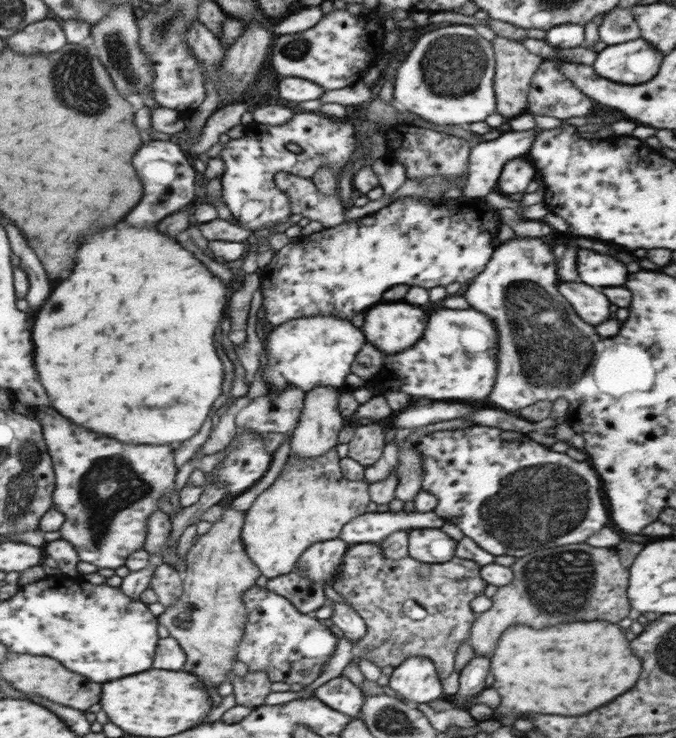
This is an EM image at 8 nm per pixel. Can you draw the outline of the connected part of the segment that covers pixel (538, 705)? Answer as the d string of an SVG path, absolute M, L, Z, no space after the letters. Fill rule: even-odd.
M595 620L595 622L571 622L571 624L559 624L559 626L553 626L553 628L545 628L545 630L531 630L527 626L515 626L513 624L508 627L507 630L500 635L501 644L496 644L497 652L491 656L491 674L495 676L493 680L493 688L497 690L497 694L501 696L499 705L494 708L492 712L492 718L499 720L499 722L513 722L517 716L525 716L525 714L557 714L557 716L581 716L581 714L587 714L607 702L611 702L613 698L617 698L619 694L627 692L635 680L640 678L639 672L643 666L639 666L639 658L635 658L631 646L629 646L629 632L621 630L619 624L607 624L607 622L601 622L601 620Z

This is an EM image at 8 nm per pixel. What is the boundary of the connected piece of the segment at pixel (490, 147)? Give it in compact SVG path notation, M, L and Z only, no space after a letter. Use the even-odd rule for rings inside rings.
M501 132L490 141L480 141L469 152L469 170L462 192L464 198L482 199L492 190L496 190L496 180L501 166L511 158L523 156L533 142L535 132Z

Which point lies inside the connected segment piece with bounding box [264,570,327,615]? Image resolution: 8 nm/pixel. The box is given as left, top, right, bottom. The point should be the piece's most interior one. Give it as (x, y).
(306, 595)

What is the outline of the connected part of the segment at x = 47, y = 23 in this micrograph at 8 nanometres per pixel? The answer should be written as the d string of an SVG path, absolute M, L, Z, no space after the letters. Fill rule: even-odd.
M52 17L27 25L17 34L7 37L9 48L27 56L39 52L57 52L67 43L65 29Z

